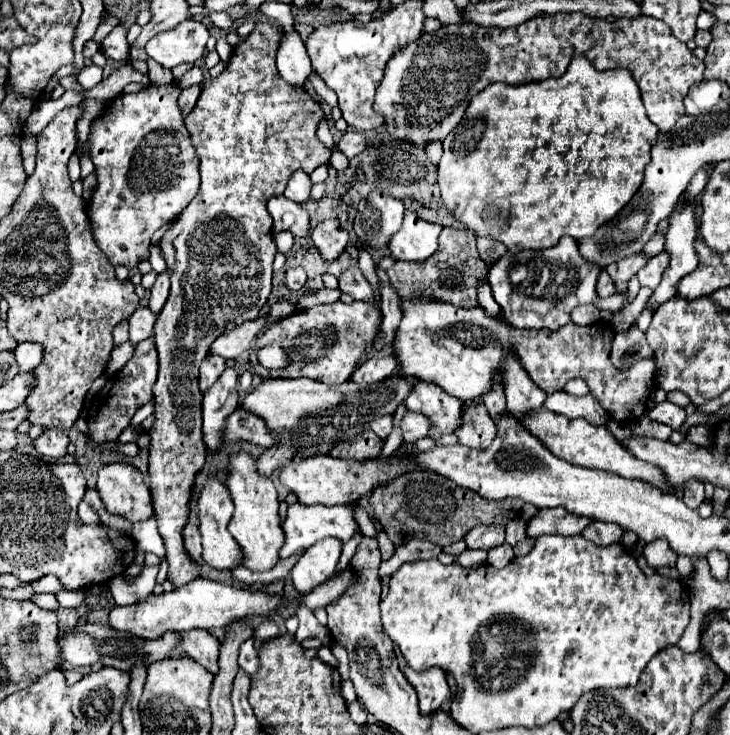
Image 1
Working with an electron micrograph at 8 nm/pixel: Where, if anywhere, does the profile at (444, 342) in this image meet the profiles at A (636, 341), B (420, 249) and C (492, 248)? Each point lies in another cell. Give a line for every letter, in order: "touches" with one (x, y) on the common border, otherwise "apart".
A: touches (627, 367)
B: apart
C: apart

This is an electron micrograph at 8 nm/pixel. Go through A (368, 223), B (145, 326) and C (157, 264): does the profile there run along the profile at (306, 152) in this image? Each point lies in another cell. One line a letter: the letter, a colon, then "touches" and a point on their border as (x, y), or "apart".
A: apart
B: touches (153, 325)
C: touches (163, 257)

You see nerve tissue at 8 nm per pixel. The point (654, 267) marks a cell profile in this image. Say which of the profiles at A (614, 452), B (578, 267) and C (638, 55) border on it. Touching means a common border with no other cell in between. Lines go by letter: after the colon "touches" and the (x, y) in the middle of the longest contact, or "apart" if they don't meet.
A: apart
B: apart
C: apart

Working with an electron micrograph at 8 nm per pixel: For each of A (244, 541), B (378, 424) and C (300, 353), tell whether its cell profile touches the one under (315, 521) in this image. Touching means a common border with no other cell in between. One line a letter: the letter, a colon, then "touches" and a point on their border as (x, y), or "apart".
A: touches (284, 542)
B: apart
C: apart

